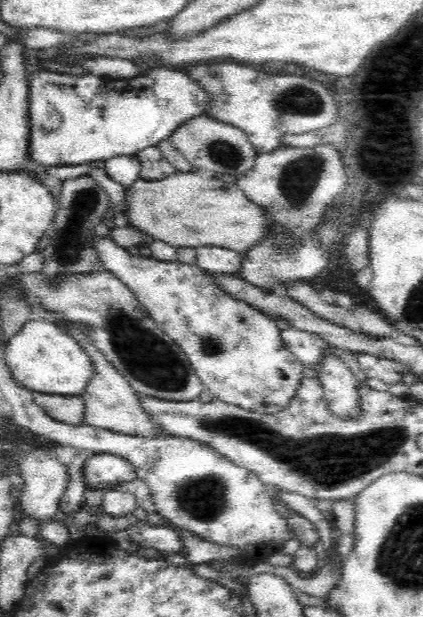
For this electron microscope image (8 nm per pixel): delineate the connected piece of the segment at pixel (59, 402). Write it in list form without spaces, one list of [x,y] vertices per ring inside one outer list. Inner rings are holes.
[[[33,391],[34,402],[47,412],[49,417],[71,426],[82,425],[85,402],[80,395],[45,394]]]

